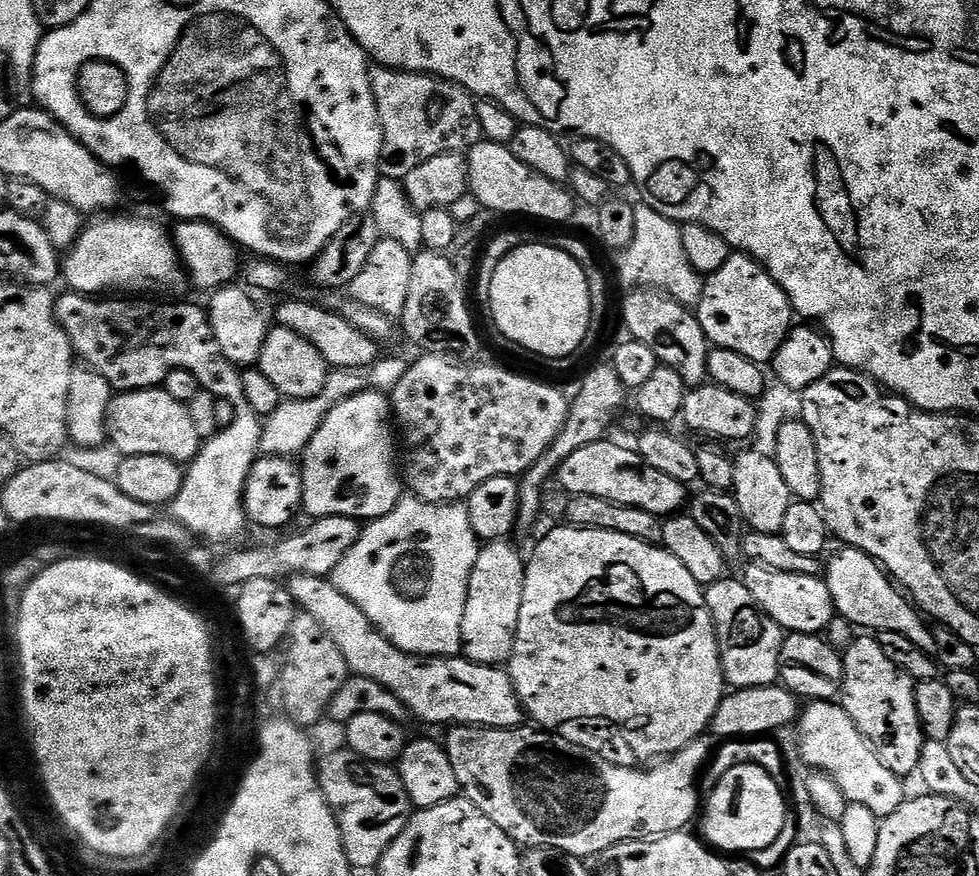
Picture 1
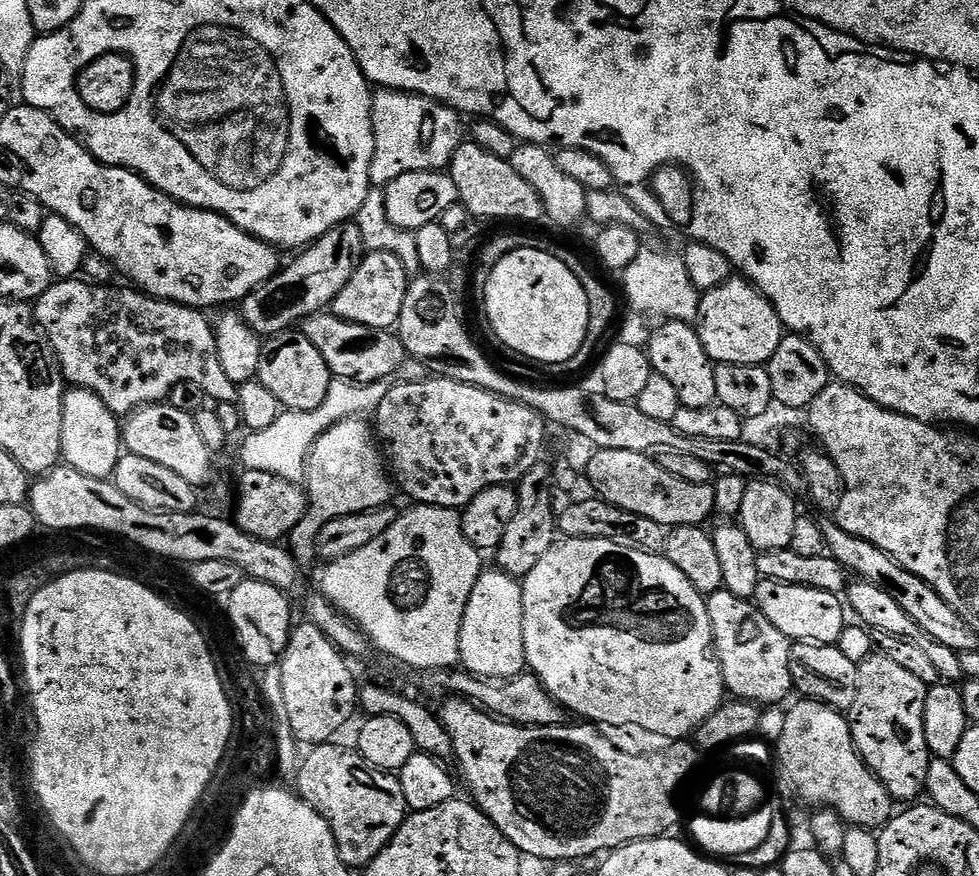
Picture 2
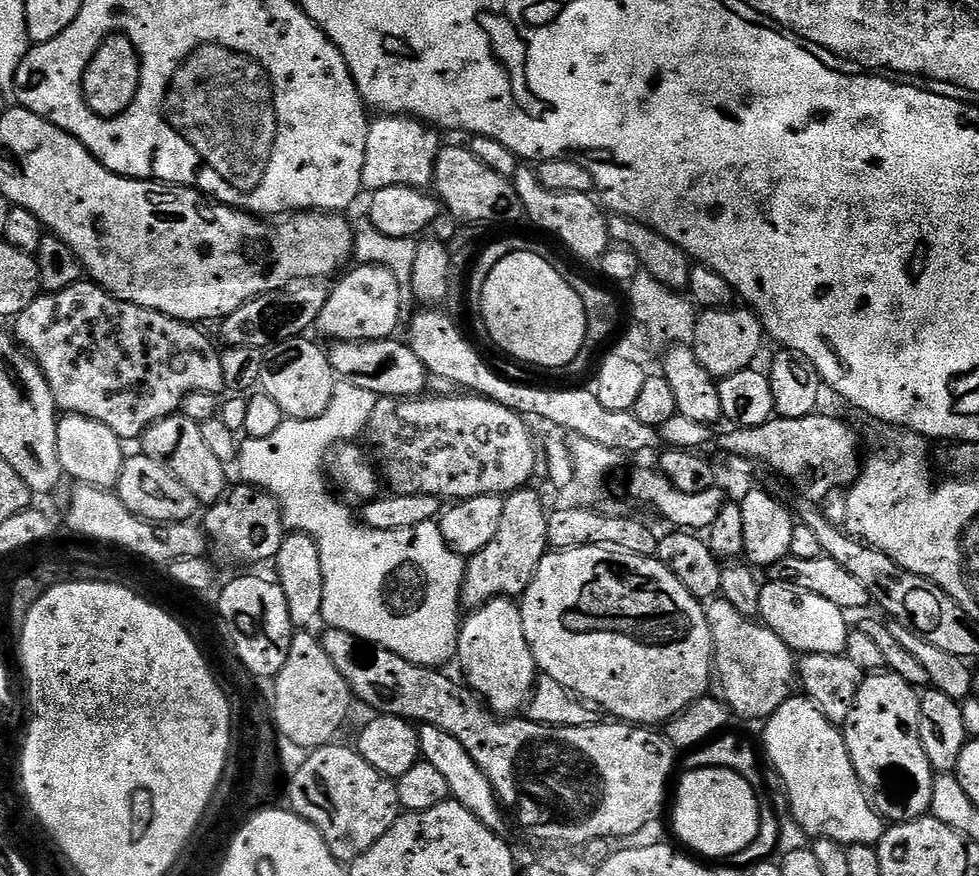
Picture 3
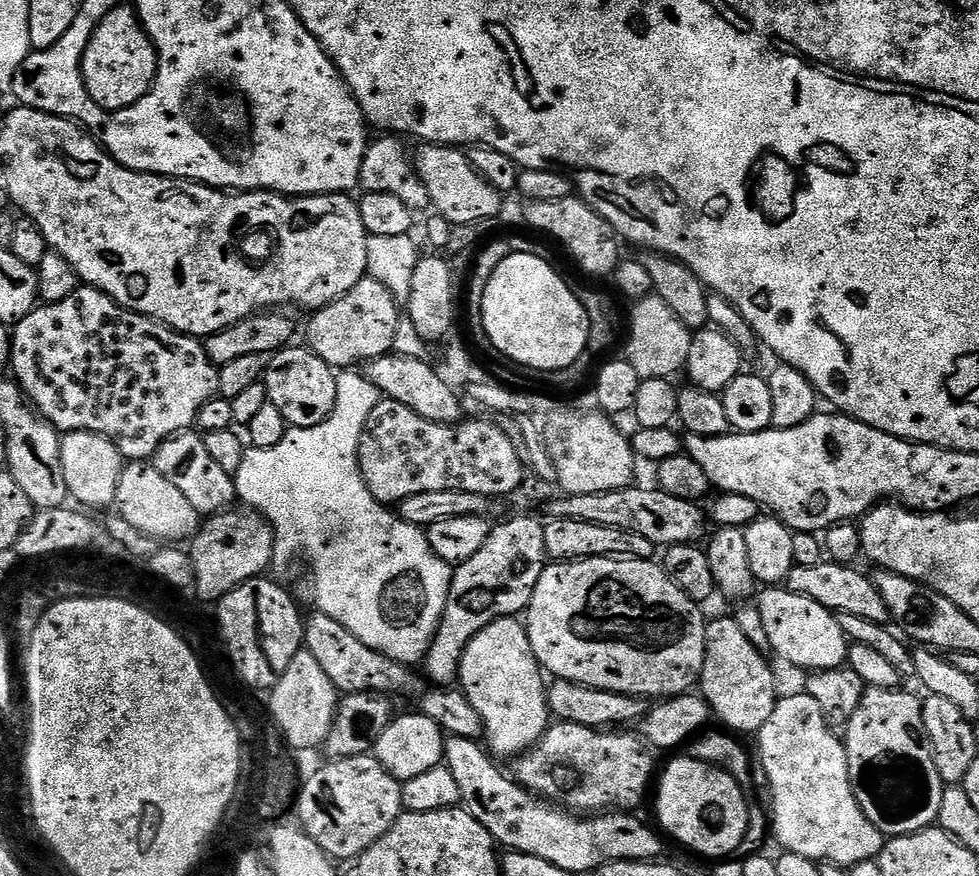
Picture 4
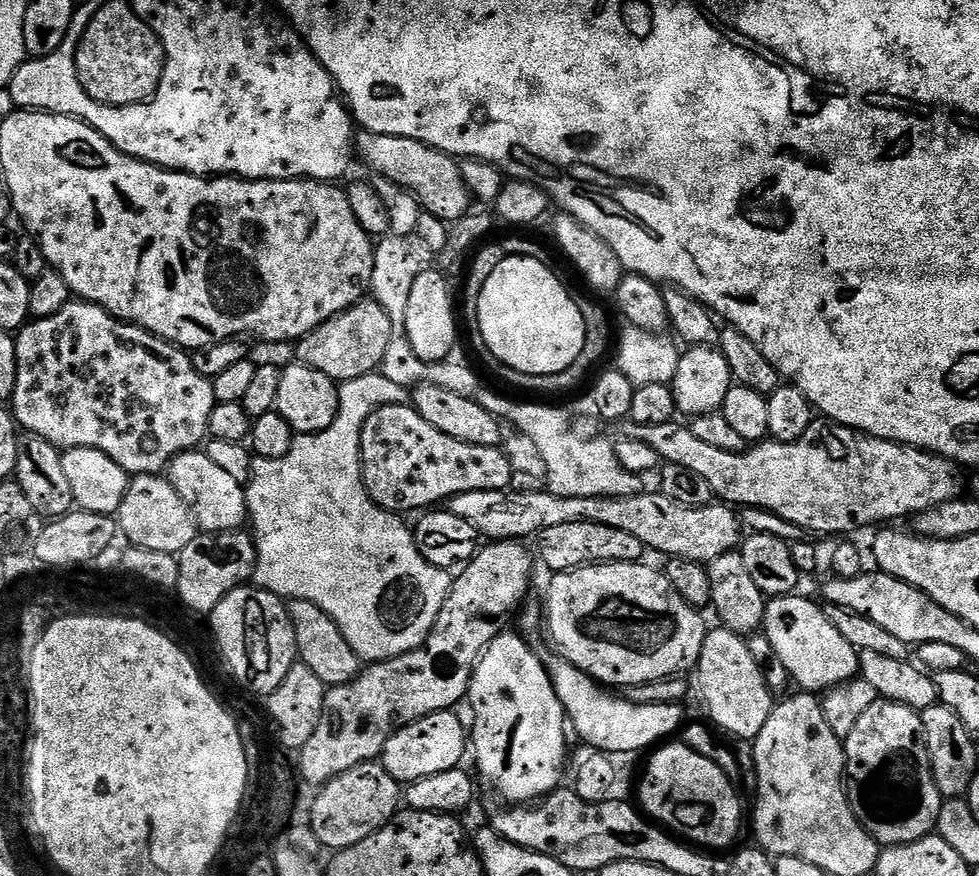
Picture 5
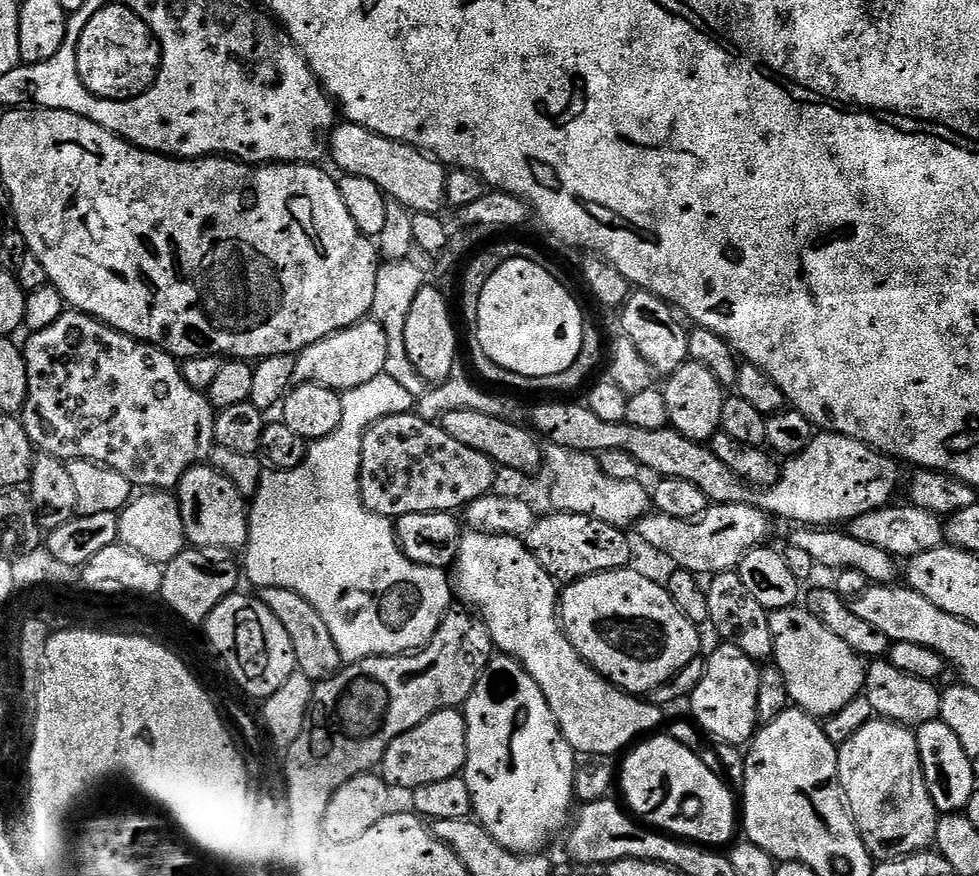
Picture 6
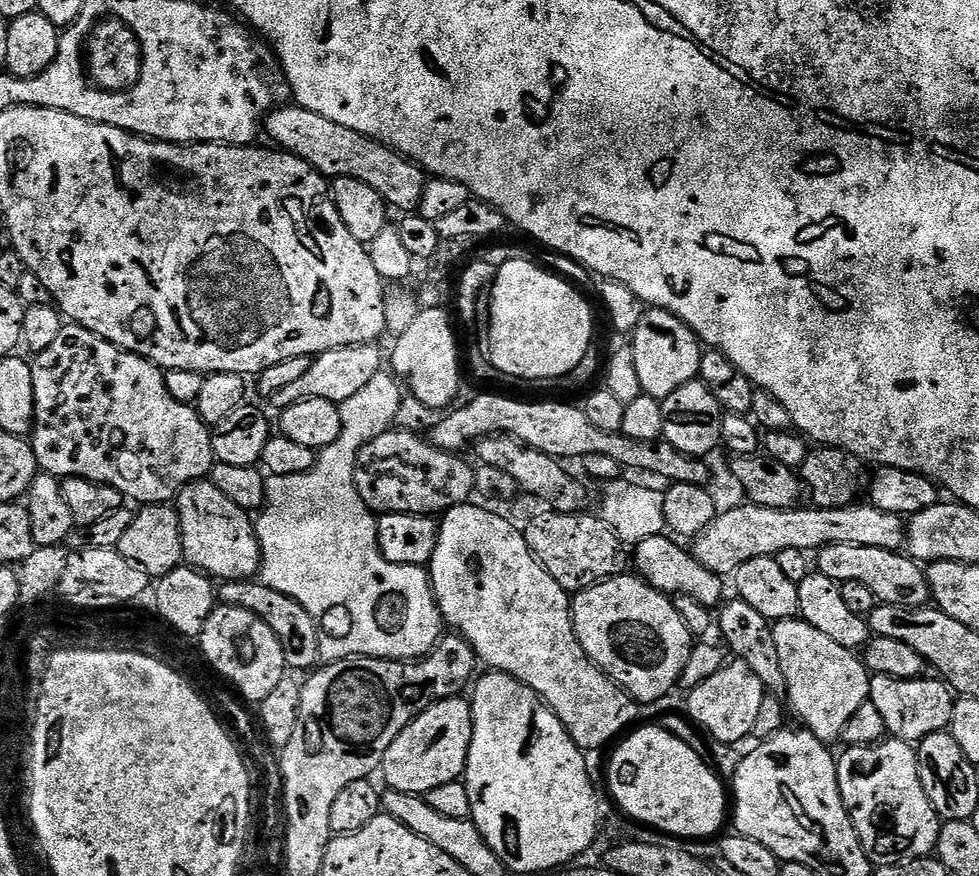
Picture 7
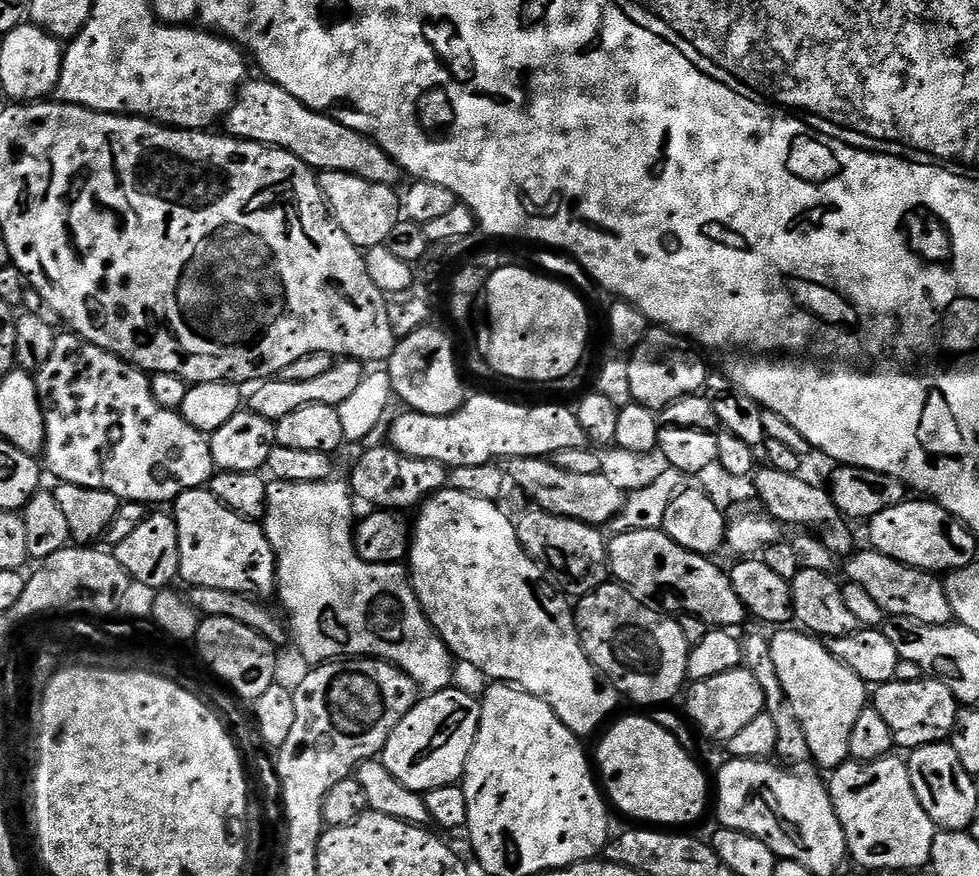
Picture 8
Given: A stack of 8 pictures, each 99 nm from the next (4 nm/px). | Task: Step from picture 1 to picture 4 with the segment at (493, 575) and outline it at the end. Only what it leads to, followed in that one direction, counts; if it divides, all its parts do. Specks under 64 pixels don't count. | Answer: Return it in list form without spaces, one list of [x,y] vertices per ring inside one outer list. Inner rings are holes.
[[[507,616],[474,634],[462,654],[458,684],[470,706],[478,710],[482,736],[493,757],[520,756],[533,748],[550,726],[546,673],[530,646],[527,627],[519,619]]]

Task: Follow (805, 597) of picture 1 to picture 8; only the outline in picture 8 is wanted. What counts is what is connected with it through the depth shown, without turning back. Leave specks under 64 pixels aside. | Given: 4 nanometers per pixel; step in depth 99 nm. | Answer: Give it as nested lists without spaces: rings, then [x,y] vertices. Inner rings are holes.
[[[780,630],[776,637],[771,637],[771,646],[773,652],[774,665],[777,667],[778,678],[781,679],[782,689],[786,692],[786,698],[790,700],[794,711],[798,716],[798,722],[801,723],[802,730],[806,734],[806,742],[809,743],[809,750],[811,752],[811,759],[820,763],[822,767],[827,770],[835,770],[849,759],[848,751],[850,750],[850,733],[854,731],[854,722],[858,722],[858,714],[862,714],[862,710],[866,707],[870,700],[870,688],[865,684],[862,678],[858,678],[858,674],[854,674],[854,670],[850,670],[850,666],[842,666],[842,662],[838,662],[838,658],[834,658],[834,654],[830,654],[827,643],[823,639],[817,638],[807,631],[795,630],[796,632],[784,632],[788,630]]]

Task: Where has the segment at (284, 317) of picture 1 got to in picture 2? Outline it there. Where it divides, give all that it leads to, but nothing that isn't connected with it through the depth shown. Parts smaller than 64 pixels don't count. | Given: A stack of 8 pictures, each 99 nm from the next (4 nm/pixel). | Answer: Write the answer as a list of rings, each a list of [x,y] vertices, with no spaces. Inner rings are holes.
[[[331,314],[310,316],[303,321],[302,331],[306,338],[322,354],[326,366],[338,380],[349,380],[355,384],[378,384],[387,381],[406,361],[404,344],[392,330],[367,328],[340,320]]]

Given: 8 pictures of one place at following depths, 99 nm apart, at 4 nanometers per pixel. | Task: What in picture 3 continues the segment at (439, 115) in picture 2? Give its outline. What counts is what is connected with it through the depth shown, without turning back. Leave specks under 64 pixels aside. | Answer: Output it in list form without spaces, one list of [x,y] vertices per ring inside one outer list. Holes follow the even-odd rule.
[[[384,114],[376,119],[368,125],[366,162],[362,166],[364,188],[369,193],[386,190],[386,186],[427,189],[436,179],[436,156],[442,147],[441,133],[429,130],[424,121],[411,116]]]

